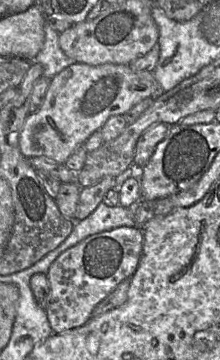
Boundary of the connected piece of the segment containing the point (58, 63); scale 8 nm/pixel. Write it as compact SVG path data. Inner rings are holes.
M47 22L44 25L45 40L40 52L32 59L31 63L39 63L43 67L43 77L51 79L67 68L76 63L74 59L68 57L59 46L59 34L52 29Z

